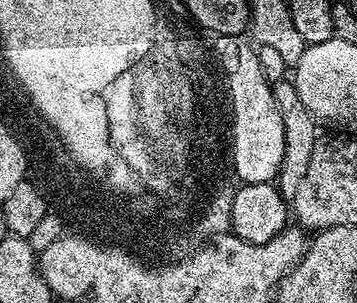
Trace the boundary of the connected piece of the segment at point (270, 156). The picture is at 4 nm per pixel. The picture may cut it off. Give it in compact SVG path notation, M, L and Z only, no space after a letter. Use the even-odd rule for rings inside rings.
M221 34L214 39L213 58L223 69L223 78L227 81L225 94L230 102L232 116L231 152L235 166L235 176L240 183L274 183L279 177L281 158L285 156L285 124L281 124L281 112L273 100L272 83L265 80L261 72L259 51L250 41L242 42L242 37L233 34Z

